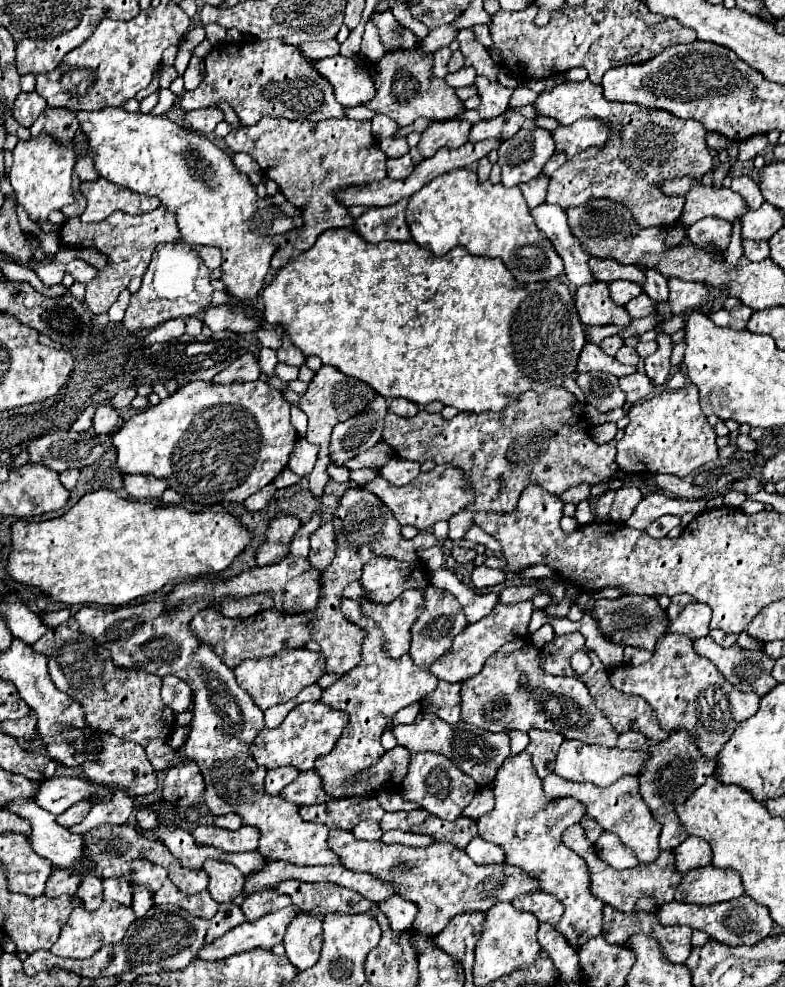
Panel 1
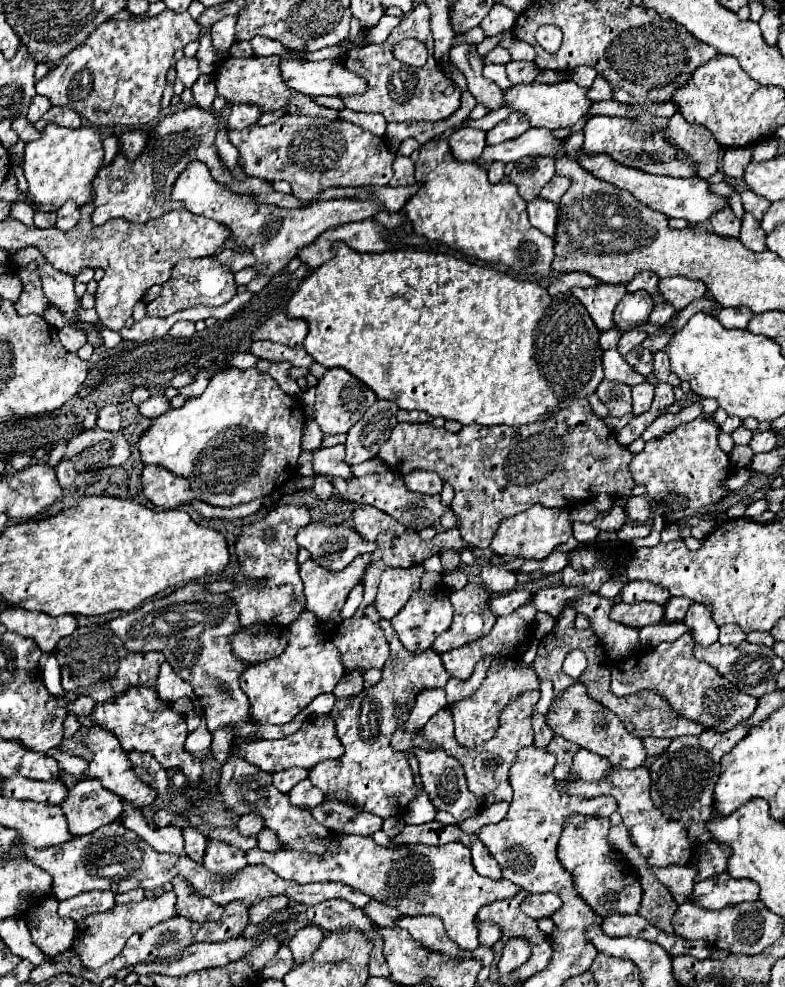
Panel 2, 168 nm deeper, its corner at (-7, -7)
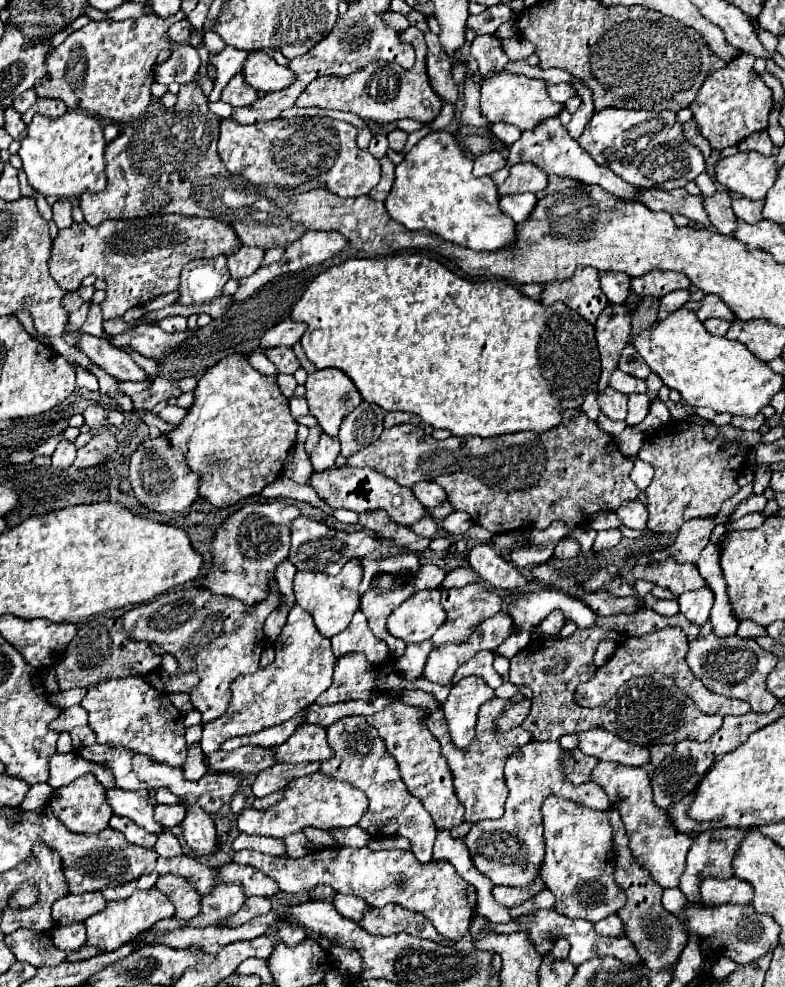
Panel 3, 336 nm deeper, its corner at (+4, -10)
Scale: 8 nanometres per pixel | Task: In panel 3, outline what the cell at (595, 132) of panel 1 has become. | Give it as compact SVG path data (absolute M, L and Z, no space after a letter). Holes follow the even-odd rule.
M605 108L591 116L577 142L595 158L597 164L611 168L617 176L643 190L683 188L705 170L701 152L681 138L681 124L671 110L647 112Z

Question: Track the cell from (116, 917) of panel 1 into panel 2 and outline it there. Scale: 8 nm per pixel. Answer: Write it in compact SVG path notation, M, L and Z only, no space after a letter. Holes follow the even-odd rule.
M174 891L162 893L160 897L146 897L140 903L114 905L110 911L90 915L78 923L72 949L78 953L82 965L94 971L94 969L100 969L104 963L108 963L110 959L114 959L120 953L120 949L126 945L130 935L144 933L150 927L154 927L156 923L172 919L176 915L178 915L178 911L176 911L176 893Z

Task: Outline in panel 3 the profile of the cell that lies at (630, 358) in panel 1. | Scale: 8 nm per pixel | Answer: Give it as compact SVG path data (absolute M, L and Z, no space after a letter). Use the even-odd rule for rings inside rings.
M627 344L621 352L621 358L619 358L619 368L625 372L625 374L631 374L635 378L647 378L649 376L649 366L645 366L645 360L641 360L641 356L637 354L635 346L633 344Z

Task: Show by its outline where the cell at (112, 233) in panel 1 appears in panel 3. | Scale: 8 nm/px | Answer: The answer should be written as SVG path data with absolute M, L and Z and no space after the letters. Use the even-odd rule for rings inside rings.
M163 214L163 216L149 216L149 218L137 218L137 220L121 220L121 222L113 222L113 220L109 220L109 222L101 222L99 226L89 226L87 222L81 222L81 224L79 224L79 222L73 222L69 228L59 230L57 238L53 238L53 242L51 242L49 272L51 272L53 280L55 280L62 289L69 292L77 290L81 286L81 280L83 280L85 276L89 276L89 274L93 274L93 276L97 276L97 278L103 278L105 284L107 284L107 288L105 288L105 300L101 302L101 314L103 314L103 322L107 322L107 320L111 320L111 318L121 318L121 316L125 314L125 310L129 310L129 308L133 308L133 306L141 306L141 304L145 304L147 300L153 300L153 298L157 298L157 296L161 296L161 294L167 294L167 292L177 290L179 272L181 272L181 266L183 266L185 262L189 262L189 260L193 260L193 258L211 258L211 256L217 256L217 254L225 254L225 256L227 256L227 254L233 254L233 250L239 250L239 246L241 246L241 244L239 244L239 240L237 240L233 228L227 226L225 222L215 220L215 218L197 218L197 216ZM151 234L167 234L167 236L163 236L161 240L157 240L155 246L147 248L145 244L151 242Z

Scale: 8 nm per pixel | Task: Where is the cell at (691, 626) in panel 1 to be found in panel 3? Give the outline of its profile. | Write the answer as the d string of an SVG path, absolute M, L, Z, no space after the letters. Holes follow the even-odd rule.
M701 588L697 592L685 592L679 596L679 606L681 606L681 614L697 624L703 626L705 622L709 622L709 612L713 606L713 592L709 588Z

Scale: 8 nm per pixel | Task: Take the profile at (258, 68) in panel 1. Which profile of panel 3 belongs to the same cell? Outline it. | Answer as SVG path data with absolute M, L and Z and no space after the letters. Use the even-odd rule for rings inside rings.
M241 72L235 74L221 92L221 102L227 102L231 106L249 106L255 100L257 100L257 88L253 88Z

